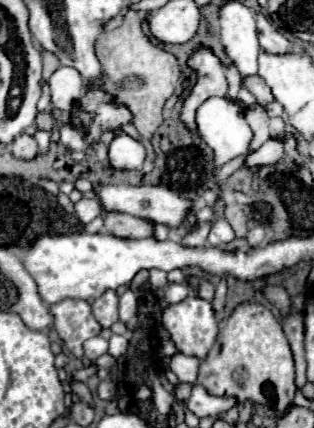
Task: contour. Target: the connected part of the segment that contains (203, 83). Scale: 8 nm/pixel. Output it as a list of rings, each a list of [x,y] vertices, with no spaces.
[[[198,49],[190,59],[190,67],[198,73],[198,81],[194,83],[190,97],[184,101],[180,117],[186,127],[194,129],[194,113],[200,103],[212,95],[226,95],[228,83],[218,57],[210,49]]]

